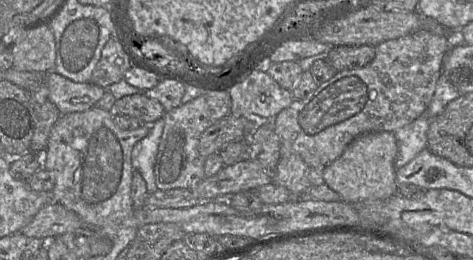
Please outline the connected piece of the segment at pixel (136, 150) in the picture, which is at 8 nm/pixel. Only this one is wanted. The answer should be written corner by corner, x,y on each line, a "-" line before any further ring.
163,116
154,122
149,134
134,145
131,153
133,171
138,171
142,175
148,194
158,190
154,176
154,165
164,126

